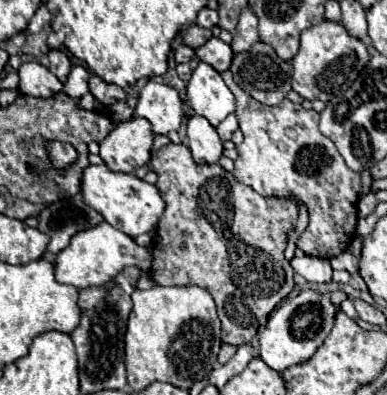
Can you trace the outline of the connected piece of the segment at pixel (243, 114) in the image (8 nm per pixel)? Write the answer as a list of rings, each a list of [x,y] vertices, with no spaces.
[[[230,70],[222,72],[222,78],[236,96],[234,114],[244,134],[244,142],[236,146],[240,158],[234,162],[234,178],[264,196],[286,198],[292,194],[294,200],[308,206],[310,224],[296,242],[302,252],[318,258],[334,258],[344,252],[356,230],[356,198],[362,188],[362,176],[342,162],[334,142],[318,130],[320,114],[290,100],[278,106],[264,106],[232,80]]]

